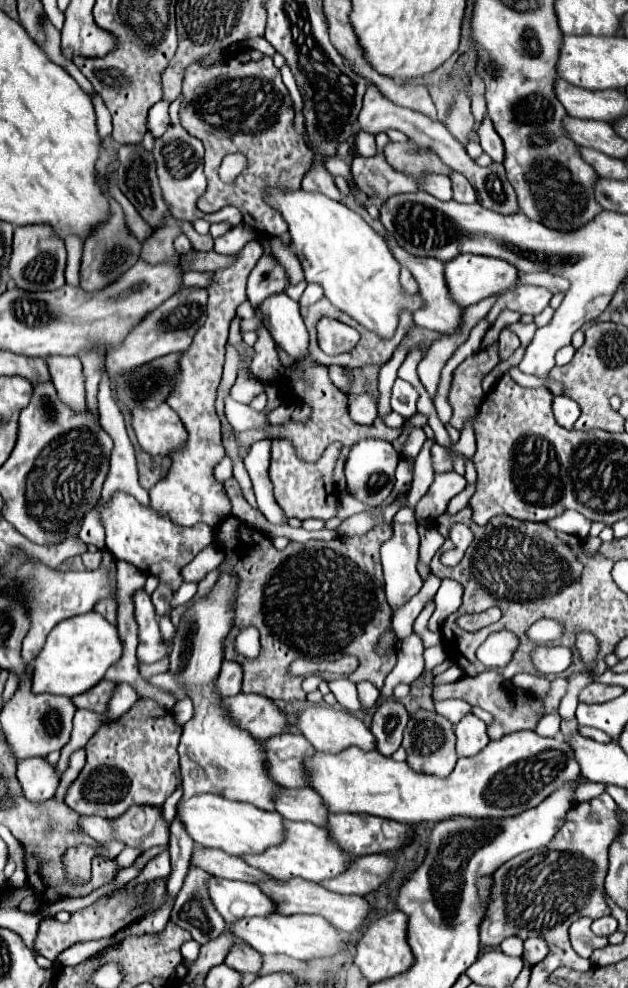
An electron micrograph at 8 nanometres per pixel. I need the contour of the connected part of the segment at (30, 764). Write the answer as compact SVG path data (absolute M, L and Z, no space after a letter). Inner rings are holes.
M24 758L18 760L20 766L20 784L24 788L26 798L32 802L48 800L56 794L60 776L56 774L56 766L50 764L46 758Z

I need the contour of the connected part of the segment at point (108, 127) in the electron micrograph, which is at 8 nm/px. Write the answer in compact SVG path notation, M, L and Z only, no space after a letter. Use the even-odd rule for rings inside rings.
M98 94L92 96L92 104L94 104L94 110L96 110L96 116L98 116L98 132L102 138L110 136L112 134L112 122L110 122L110 112L106 110L104 102L100 100Z

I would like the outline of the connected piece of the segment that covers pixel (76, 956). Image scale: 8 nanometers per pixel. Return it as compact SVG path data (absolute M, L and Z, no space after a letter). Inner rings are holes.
M94 940L94 942L74 944L74 946L66 948L66 950L58 956L56 964L60 964L60 966L76 966L76 964L84 962L86 958L90 958L92 954L100 952L108 942L110 942L110 940Z

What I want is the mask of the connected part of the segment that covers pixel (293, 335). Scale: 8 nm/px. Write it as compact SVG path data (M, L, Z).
M274 294L260 304L264 312L264 326L294 362L308 358L308 330L300 316L298 302L290 300L288 294Z

